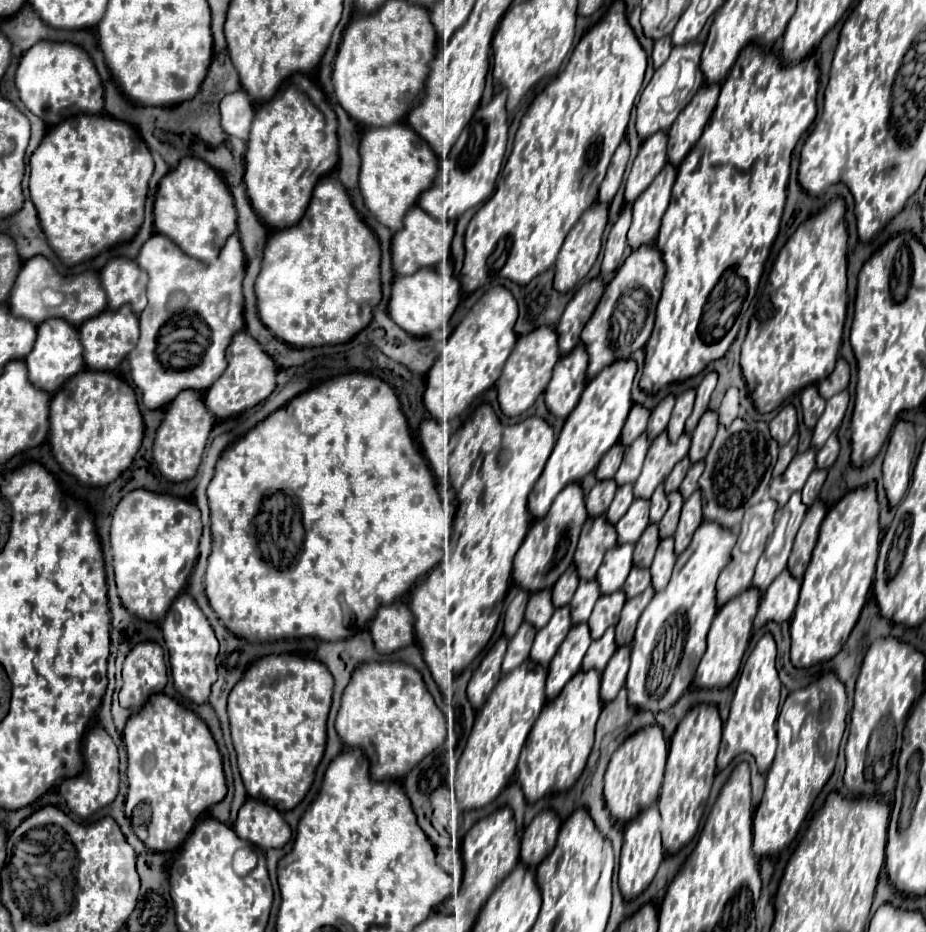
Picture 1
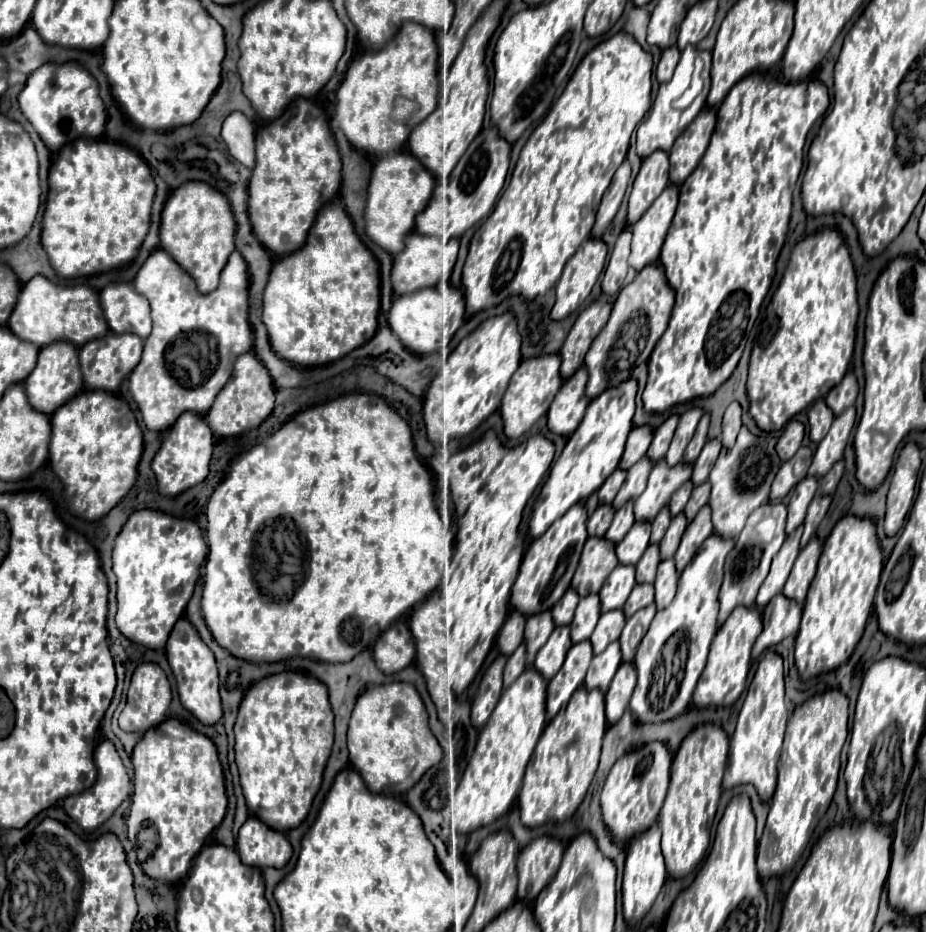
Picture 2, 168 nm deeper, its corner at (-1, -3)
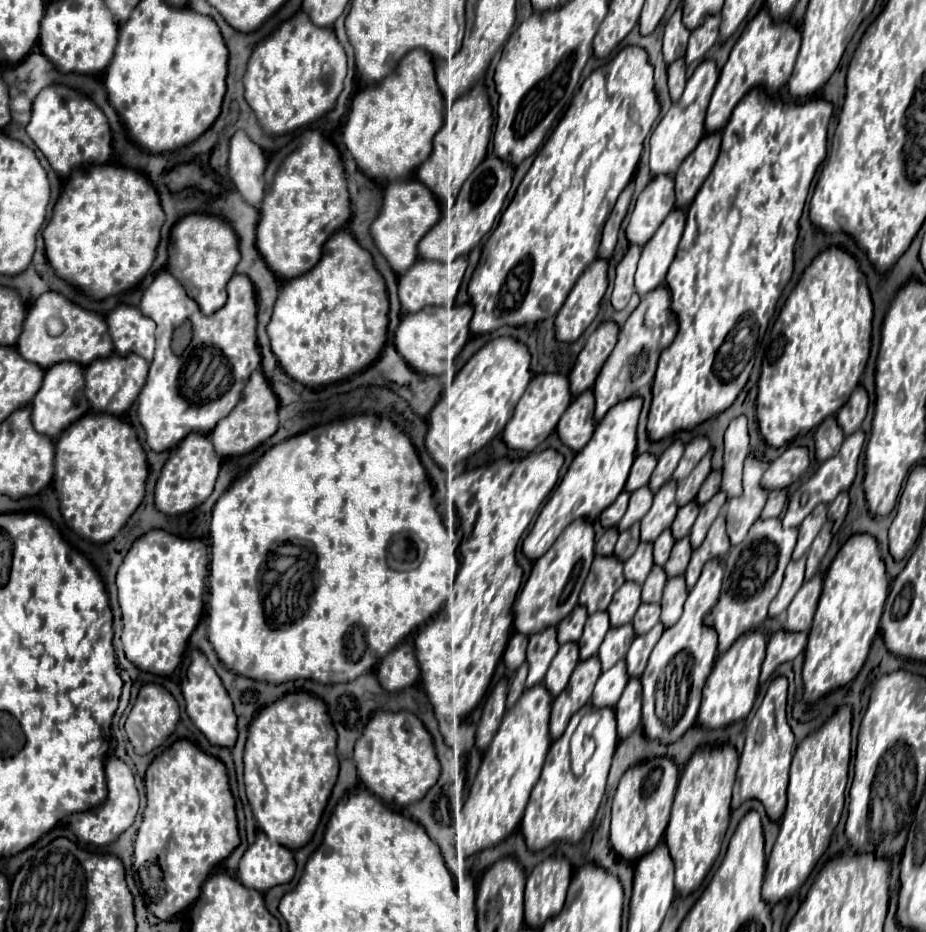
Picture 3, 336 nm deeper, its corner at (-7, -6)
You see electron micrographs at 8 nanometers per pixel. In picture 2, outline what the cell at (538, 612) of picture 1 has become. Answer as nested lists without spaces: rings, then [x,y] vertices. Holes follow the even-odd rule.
[[[538,613],[538,617],[526,619],[526,631],[524,631],[524,645],[526,645],[526,665],[534,663],[536,653],[544,643],[548,641],[550,633],[554,631],[554,621],[550,613]]]

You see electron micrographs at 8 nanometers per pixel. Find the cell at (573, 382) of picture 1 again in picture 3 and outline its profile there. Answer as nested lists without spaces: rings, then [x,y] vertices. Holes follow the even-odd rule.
[[[592,390],[582,392],[572,400],[568,412],[560,418],[558,436],[574,452],[582,450],[594,432],[594,394]]]

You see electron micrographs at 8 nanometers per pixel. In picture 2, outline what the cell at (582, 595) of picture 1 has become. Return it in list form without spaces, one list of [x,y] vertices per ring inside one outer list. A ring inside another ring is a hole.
[[[598,597],[580,599],[576,615],[574,615],[574,621],[570,625],[572,643],[586,641],[592,635],[596,623],[598,623],[598,617],[600,617],[600,599]]]

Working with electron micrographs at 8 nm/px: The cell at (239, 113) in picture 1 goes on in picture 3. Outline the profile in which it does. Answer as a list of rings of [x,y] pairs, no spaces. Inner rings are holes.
[[[240,130],[230,140],[230,158],[228,170],[236,190],[242,198],[256,208],[262,202],[264,194],[264,168],[266,168],[266,154],[264,150],[250,140],[250,136]]]

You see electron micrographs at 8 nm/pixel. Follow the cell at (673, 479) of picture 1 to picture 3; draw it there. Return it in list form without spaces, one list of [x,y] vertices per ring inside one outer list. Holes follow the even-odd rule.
[[[696,500],[688,502],[686,506],[682,506],[678,510],[678,514],[674,518],[674,524],[672,524],[672,534],[674,534],[676,540],[686,536],[686,534],[690,534],[690,528],[692,528],[696,516],[698,516],[698,510],[700,510],[700,506],[696,504]]]

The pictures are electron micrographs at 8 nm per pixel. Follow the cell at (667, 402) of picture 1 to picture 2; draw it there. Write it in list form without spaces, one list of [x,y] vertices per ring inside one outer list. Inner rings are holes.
[[[672,415],[672,417],[666,419],[666,421],[658,427],[658,431],[654,433],[652,445],[650,445],[648,453],[646,453],[646,457],[648,457],[652,463],[664,459],[664,455],[666,455],[666,451],[668,451],[668,447],[670,447],[672,435],[674,435],[674,431],[676,431],[676,425],[678,425],[678,415]]]

